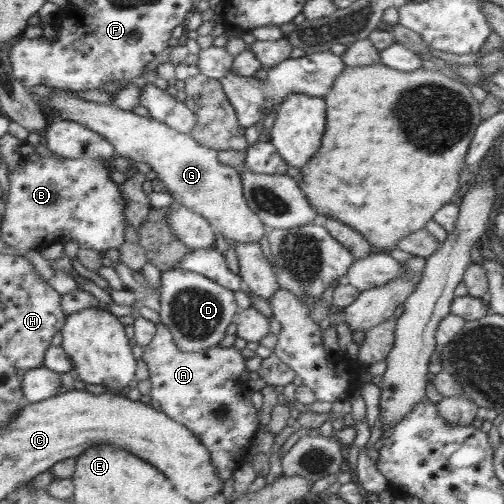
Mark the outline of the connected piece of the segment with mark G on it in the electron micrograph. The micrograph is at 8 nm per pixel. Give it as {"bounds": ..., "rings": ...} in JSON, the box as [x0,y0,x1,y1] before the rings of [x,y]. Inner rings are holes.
{"bounds":[42,89,269,244],"rings":[[[56,89],[52,99],[42,101],[42,112],[49,121],[69,120],[101,134],[114,146],[115,156],[130,158],[130,162],[150,164],[152,177],[160,179],[167,192],[174,198],[174,206],[182,206],[200,215],[215,230],[236,243],[259,244],[269,229],[248,207],[237,168],[226,166],[218,160],[219,151],[206,148],[190,134],[182,134],[154,118],[140,116],[133,111],[120,110],[113,104],[84,101],[76,97],[76,91]]]}

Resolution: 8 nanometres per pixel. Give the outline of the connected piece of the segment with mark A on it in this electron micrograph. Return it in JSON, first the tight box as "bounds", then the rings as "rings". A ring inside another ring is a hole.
{"bounds":[141,323,260,483],"rings":[[[158,323],[154,339],[148,346],[144,347],[144,354],[142,354],[141,359],[148,366],[151,382],[149,395],[154,405],[172,420],[183,424],[194,436],[199,438],[202,446],[208,449],[211,463],[224,483],[236,469],[246,462],[245,459],[254,446],[253,439],[260,427],[256,415],[258,410],[250,401],[252,391],[247,382],[240,379],[242,374],[246,372],[245,362],[247,360],[245,358],[246,356],[235,347],[220,348],[219,345],[200,353],[182,352],[174,345],[174,339],[172,339],[172,333],[168,327]]]}

